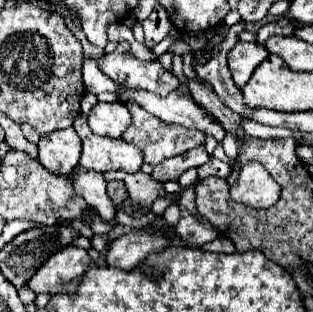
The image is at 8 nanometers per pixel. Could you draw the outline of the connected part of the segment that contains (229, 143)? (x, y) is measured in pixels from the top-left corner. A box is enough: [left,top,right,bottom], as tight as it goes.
[223,134,243,160]

